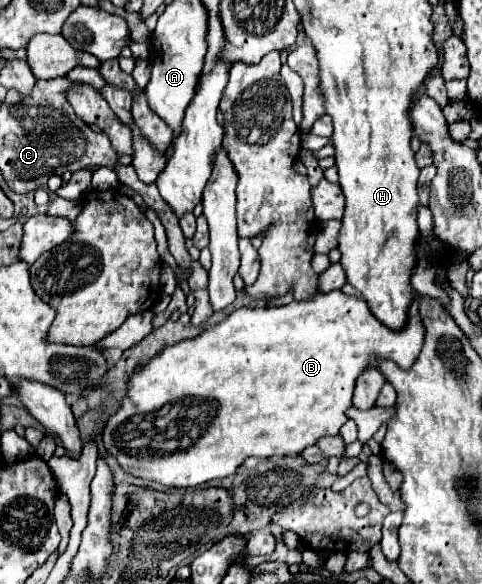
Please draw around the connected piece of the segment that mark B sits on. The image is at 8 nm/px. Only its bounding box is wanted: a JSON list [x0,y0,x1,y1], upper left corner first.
[102,291,424,487]

